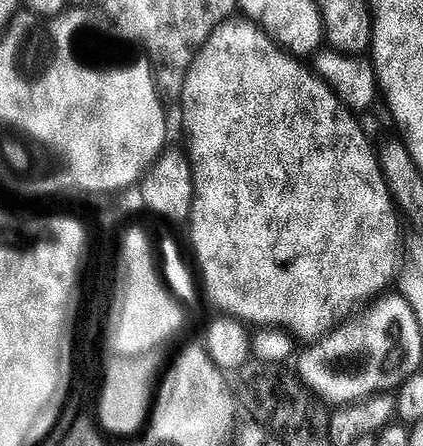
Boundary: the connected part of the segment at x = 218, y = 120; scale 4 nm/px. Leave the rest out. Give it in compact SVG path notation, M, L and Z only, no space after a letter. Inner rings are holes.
M235 21L224 22L211 33L209 40L199 49L199 55L189 66L184 78L181 99L183 128L185 142L191 145L189 157L191 171L195 177L195 199L191 205L189 236L195 239L196 245L199 246L204 270L207 271L207 277L202 281L210 285L211 294L215 296L214 305L218 309L223 309L220 311L224 315L247 324L256 322L256 327L259 328L289 328L290 333L299 340L318 340L331 333L340 320L346 319L360 305L359 301L363 301L363 304L370 303L388 289L386 286L390 282L392 285L401 262L401 220L397 215L397 207L391 198L385 176L379 168L378 155L375 153L372 139L367 139L366 132L359 127L359 122L355 119L358 117L354 113L343 112L339 118L339 98L310 69L302 70L299 67L302 66L300 59L280 48L254 22Z

